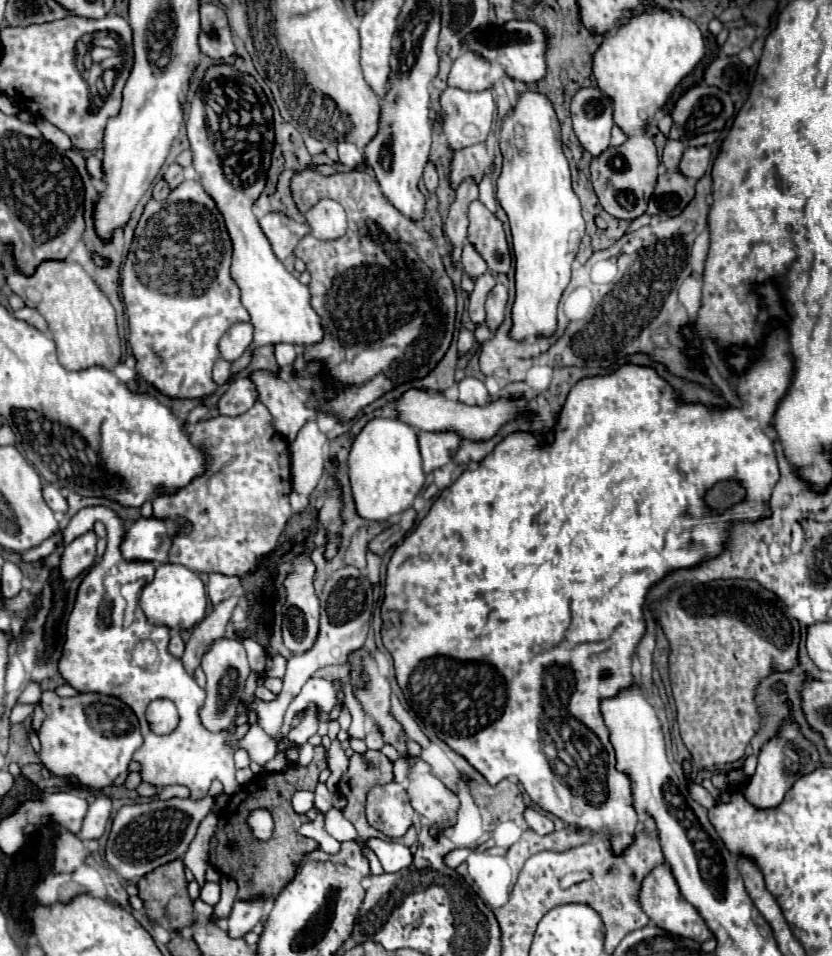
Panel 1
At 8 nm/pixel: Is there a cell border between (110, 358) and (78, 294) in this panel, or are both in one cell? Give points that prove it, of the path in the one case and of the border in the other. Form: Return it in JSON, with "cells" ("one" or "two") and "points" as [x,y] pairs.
{"cells":"one","points":[[96,352]]}

